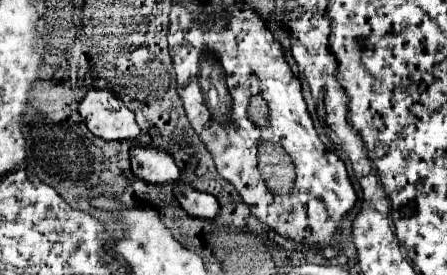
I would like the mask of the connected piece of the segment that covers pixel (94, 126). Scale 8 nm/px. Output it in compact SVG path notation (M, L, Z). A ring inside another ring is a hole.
M105 89L89 91L81 99L77 113L85 121L87 129L105 141L113 139L135 141L141 133L139 125L135 123L135 115L113 91Z

